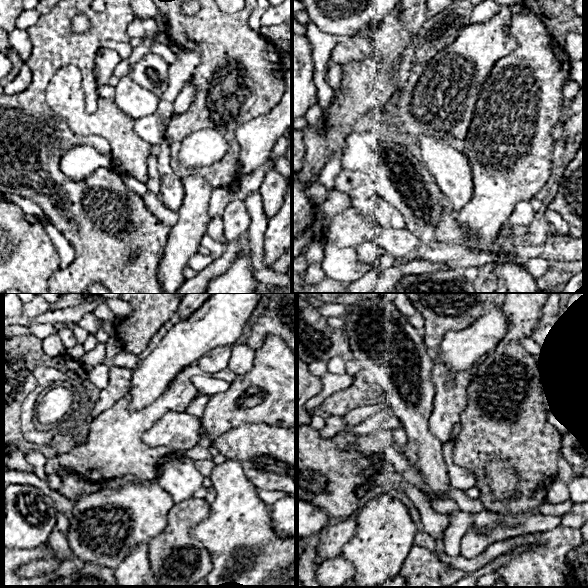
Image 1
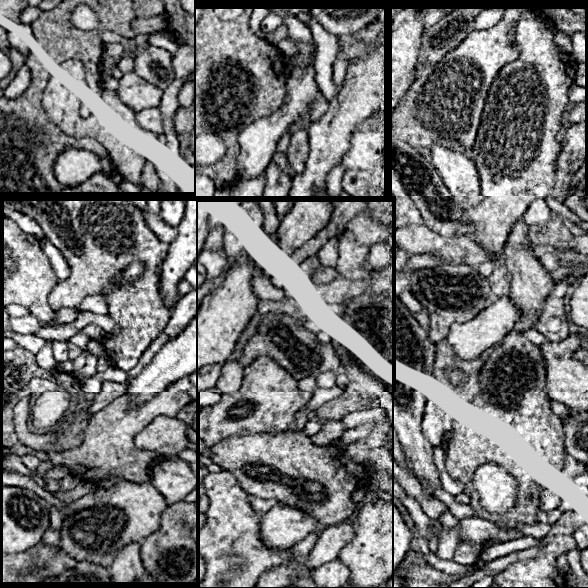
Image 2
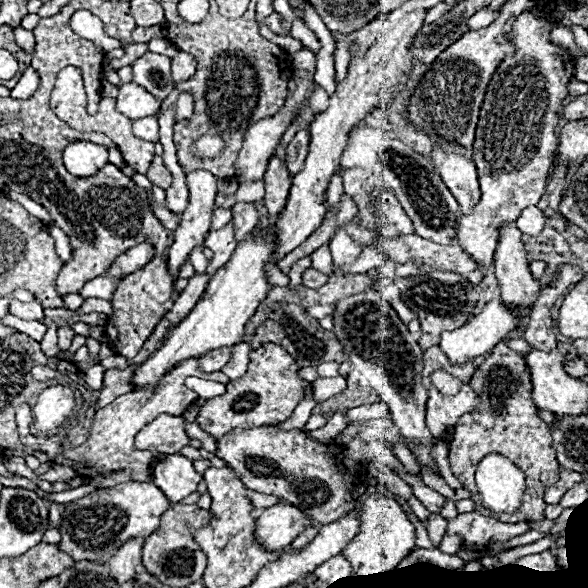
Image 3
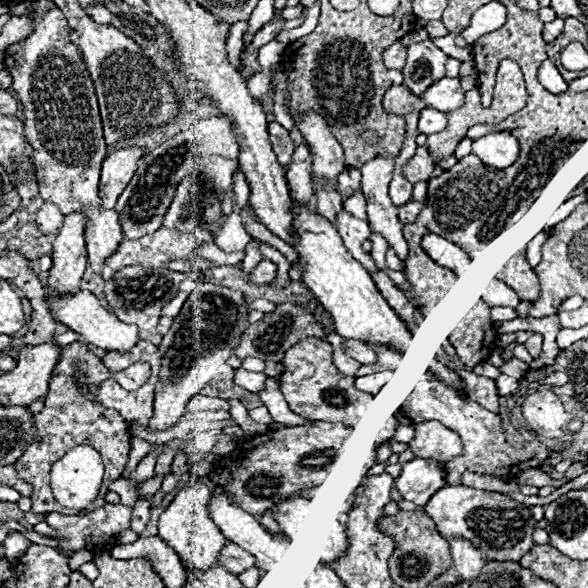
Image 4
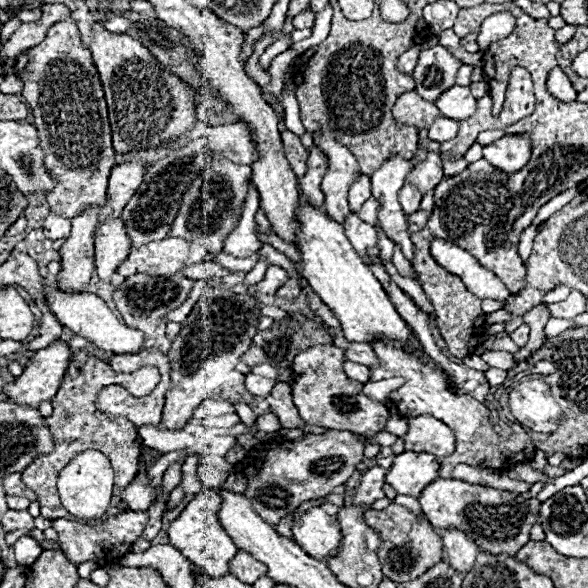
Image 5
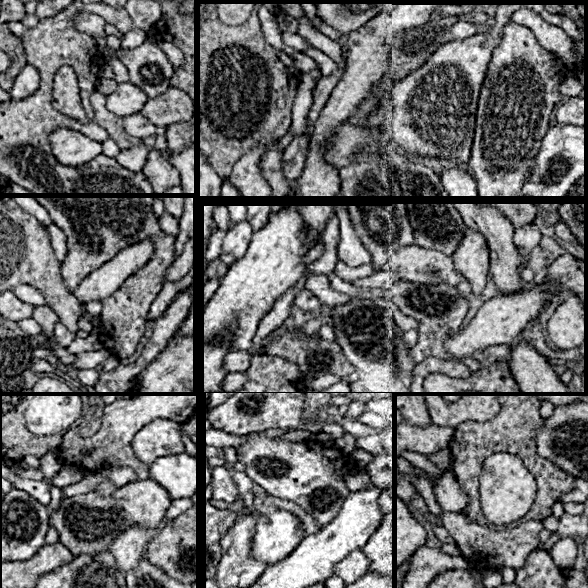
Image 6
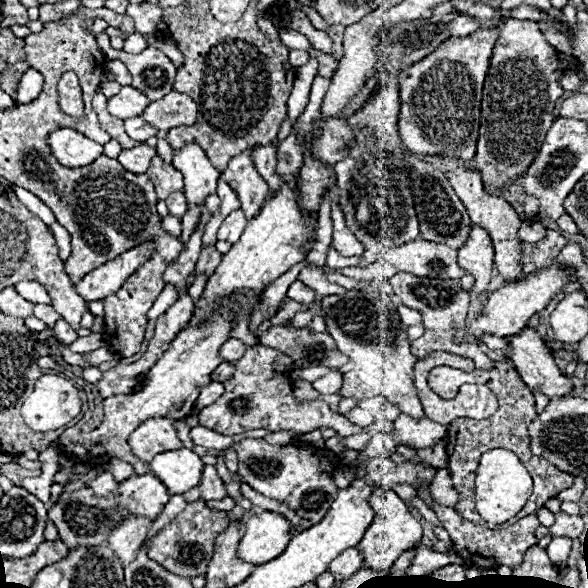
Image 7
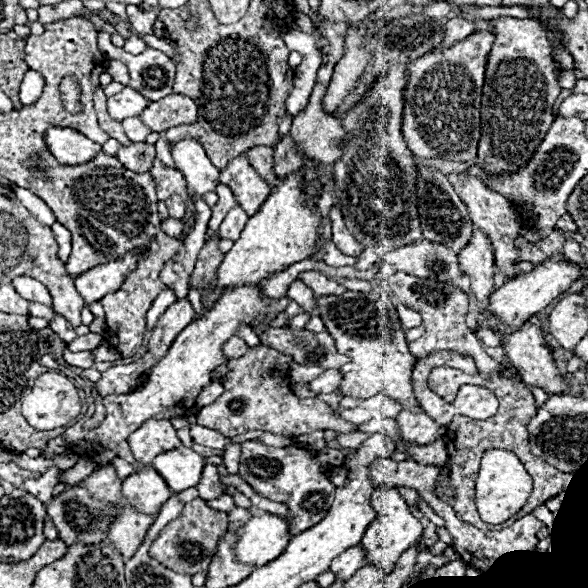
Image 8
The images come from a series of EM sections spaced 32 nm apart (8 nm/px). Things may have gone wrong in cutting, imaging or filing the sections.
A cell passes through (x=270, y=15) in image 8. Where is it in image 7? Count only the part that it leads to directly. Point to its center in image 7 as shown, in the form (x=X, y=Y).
(x=242, y=82)

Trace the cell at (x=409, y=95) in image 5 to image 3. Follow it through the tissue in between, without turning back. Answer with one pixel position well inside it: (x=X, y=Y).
(x=185, y=105)

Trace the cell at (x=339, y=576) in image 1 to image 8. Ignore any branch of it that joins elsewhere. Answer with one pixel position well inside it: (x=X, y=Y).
(x=350, y=561)

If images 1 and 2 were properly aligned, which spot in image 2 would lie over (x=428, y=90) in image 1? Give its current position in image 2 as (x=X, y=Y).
(x=438, y=93)

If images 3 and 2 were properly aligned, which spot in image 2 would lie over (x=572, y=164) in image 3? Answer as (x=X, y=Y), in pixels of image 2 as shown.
(x=572, y=168)

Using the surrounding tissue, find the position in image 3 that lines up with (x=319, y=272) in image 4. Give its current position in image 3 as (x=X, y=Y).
(x=258, y=279)

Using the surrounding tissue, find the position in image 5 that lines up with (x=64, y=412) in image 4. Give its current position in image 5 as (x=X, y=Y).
(x=72, y=418)

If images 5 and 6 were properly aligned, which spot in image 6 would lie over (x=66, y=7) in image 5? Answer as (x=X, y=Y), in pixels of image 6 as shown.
(x=517, y=12)

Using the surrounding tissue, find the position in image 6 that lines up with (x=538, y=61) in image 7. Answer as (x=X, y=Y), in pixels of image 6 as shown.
(x=534, y=66)

